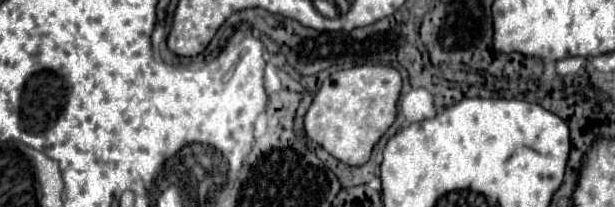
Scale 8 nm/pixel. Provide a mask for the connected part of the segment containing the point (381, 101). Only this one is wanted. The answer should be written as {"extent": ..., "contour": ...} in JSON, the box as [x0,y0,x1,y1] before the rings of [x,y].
{"extent":[305,66,401,166],"contour":[[[355,66],[331,74],[315,94],[307,114],[305,132],[331,156],[347,166],[363,166],[373,146],[397,120],[397,100],[401,96],[401,74],[393,66]]]}

